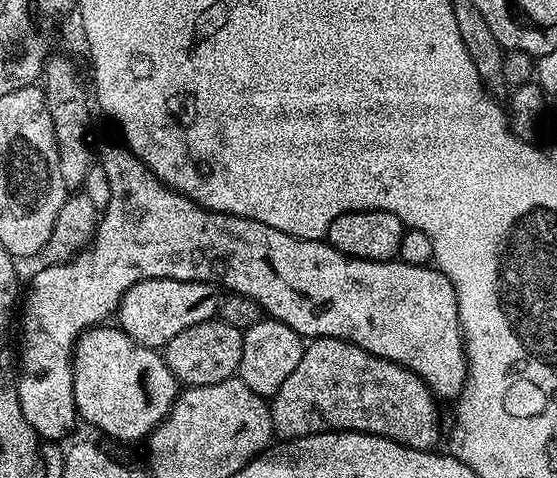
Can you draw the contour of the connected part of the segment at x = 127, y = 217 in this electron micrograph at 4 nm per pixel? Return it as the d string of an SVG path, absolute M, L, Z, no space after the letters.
M120 144L110 147L101 158L99 155L98 162L106 172L106 180L110 180L110 204L97 221L90 248L70 262L40 268L32 278L28 295L22 298L24 339L18 342L16 387L22 416L26 416L37 438L64 440L75 428L78 415L70 363L76 341L81 334L103 323L107 319L104 317L119 307L120 297L141 278L213 282L225 291L258 300L267 317L284 322L305 339L340 338L344 342L353 342L374 356L412 370L432 389L437 399L455 399L459 395L468 376L468 364L464 357L456 293L450 280L435 265L415 266L399 260L371 262L348 258L327 241L295 238L258 220L207 210L158 180L145 162Z

